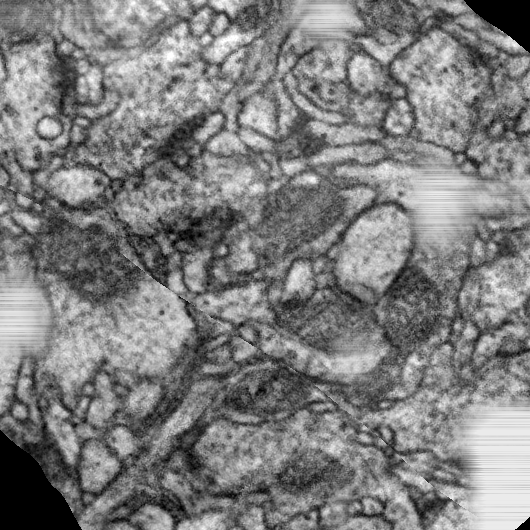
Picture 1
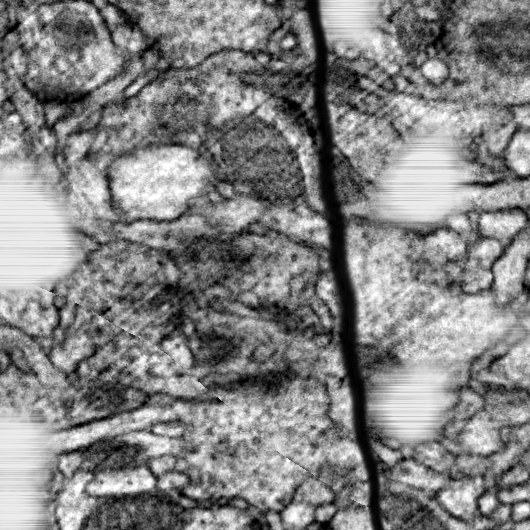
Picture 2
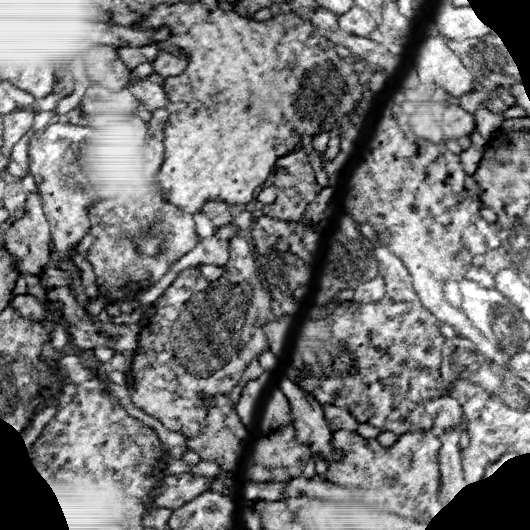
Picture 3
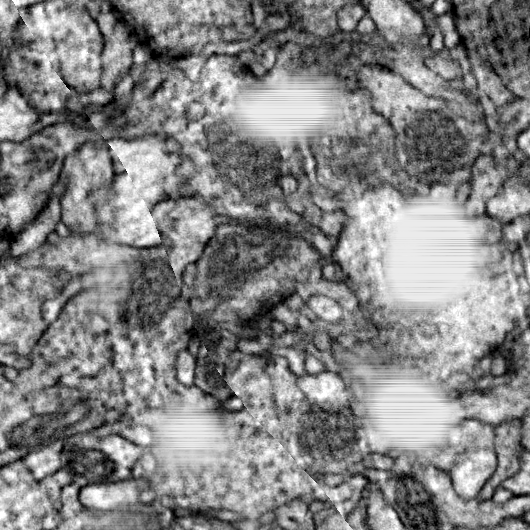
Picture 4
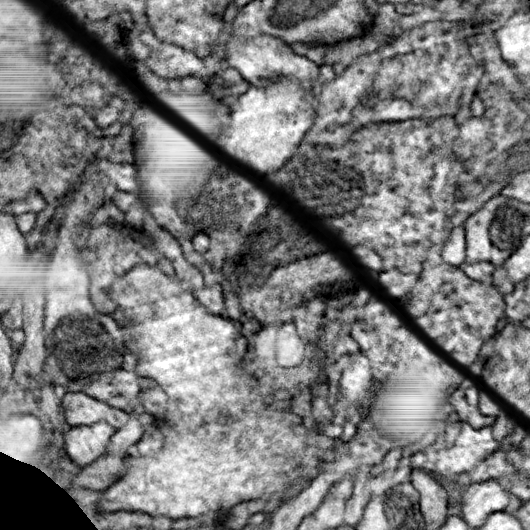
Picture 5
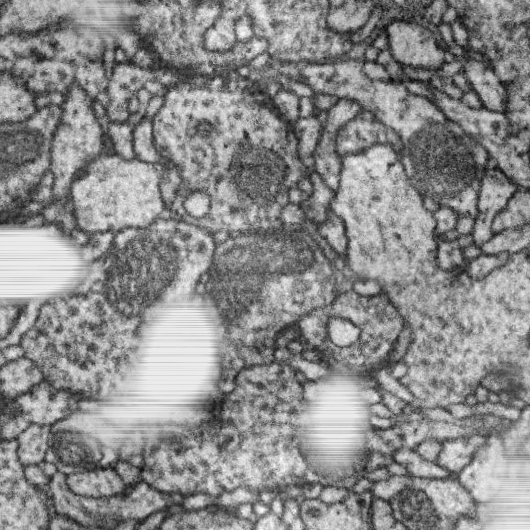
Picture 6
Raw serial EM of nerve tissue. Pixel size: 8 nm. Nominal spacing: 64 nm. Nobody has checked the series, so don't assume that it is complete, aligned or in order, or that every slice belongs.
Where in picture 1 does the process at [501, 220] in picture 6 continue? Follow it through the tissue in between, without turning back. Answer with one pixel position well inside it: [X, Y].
[98, 467]

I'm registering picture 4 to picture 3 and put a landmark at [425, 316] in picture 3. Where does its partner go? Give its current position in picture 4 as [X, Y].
[139, 402]

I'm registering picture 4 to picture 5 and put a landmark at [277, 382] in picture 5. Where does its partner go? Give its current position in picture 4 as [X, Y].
[364, 323]

